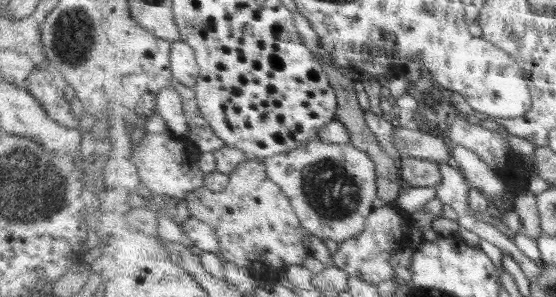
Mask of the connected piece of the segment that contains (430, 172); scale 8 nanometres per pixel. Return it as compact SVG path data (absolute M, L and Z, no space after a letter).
M405 157L401 168L407 186L438 187L444 181L440 164L434 161Z

